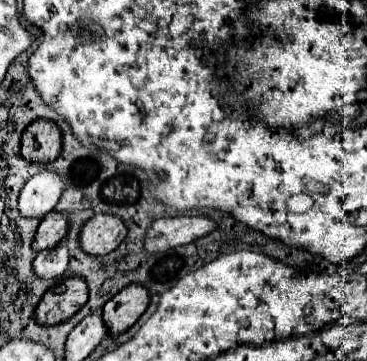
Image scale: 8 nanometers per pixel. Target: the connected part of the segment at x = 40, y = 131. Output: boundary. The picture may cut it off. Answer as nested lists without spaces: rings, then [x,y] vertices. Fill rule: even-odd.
[[[35,120],[27,126],[21,140],[21,154],[31,162],[53,162],[61,154],[61,128],[53,120]]]

